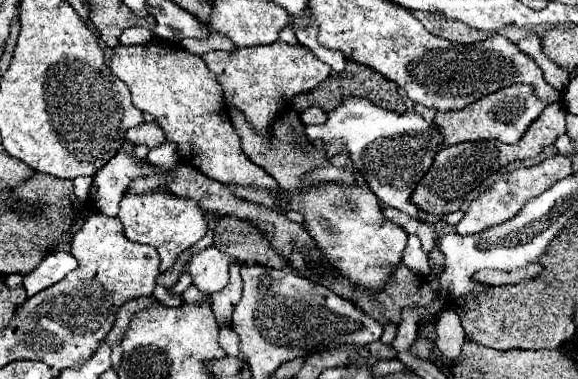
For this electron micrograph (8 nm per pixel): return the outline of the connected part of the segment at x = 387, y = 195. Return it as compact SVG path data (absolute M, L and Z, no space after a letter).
M349 97L329 114L325 124L305 126L305 134L309 142L321 142L325 146L331 146L331 140L343 140L343 148L349 154L355 172L365 178L381 204L417 218L417 206L409 196L421 176L429 170L433 156L437 154L435 150L441 144L441 134L435 124L425 122L417 112L385 112L383 108L369 104L367 99Z

